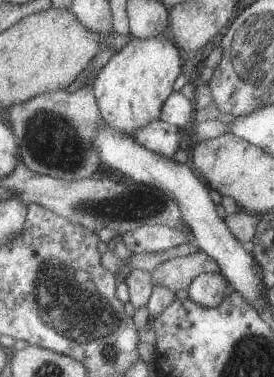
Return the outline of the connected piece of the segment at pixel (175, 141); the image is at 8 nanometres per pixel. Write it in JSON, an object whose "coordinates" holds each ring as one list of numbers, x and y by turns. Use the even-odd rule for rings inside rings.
{"coordinates":[[154,120,148,126,134,130,132,137,154,154,174,160,174,155,180,149,182,134,179,130,180,128,176,124]]}

